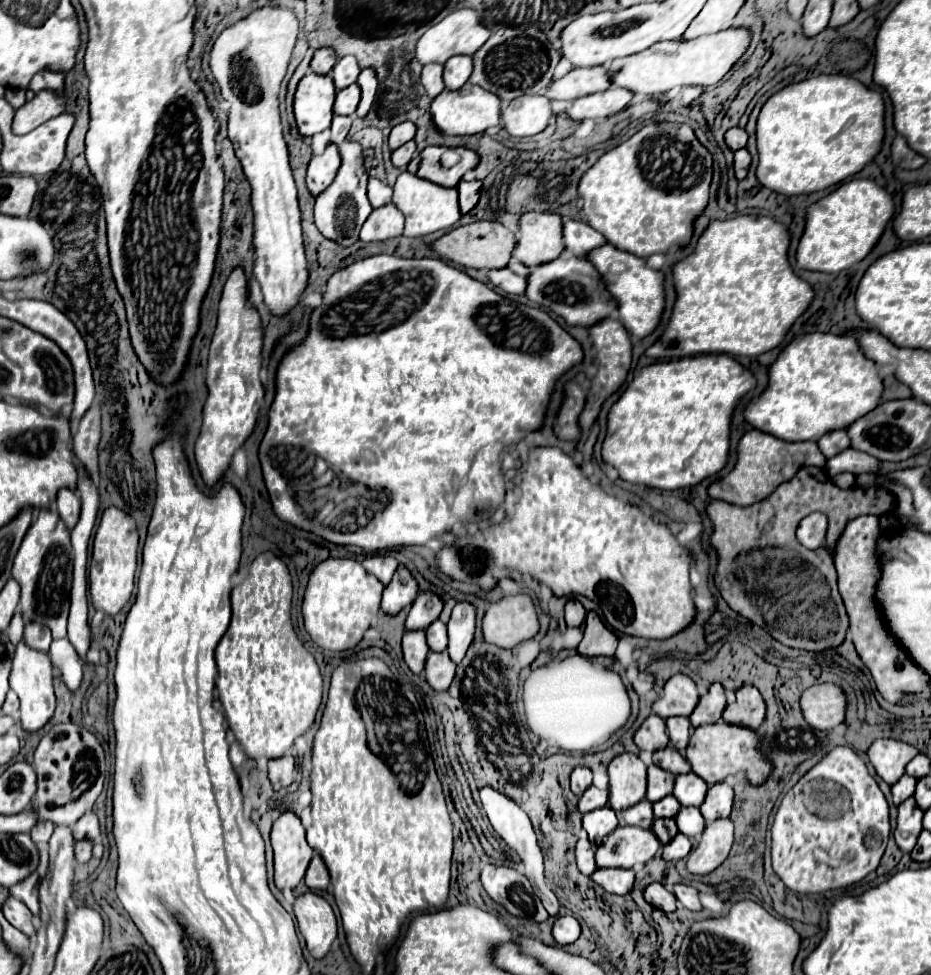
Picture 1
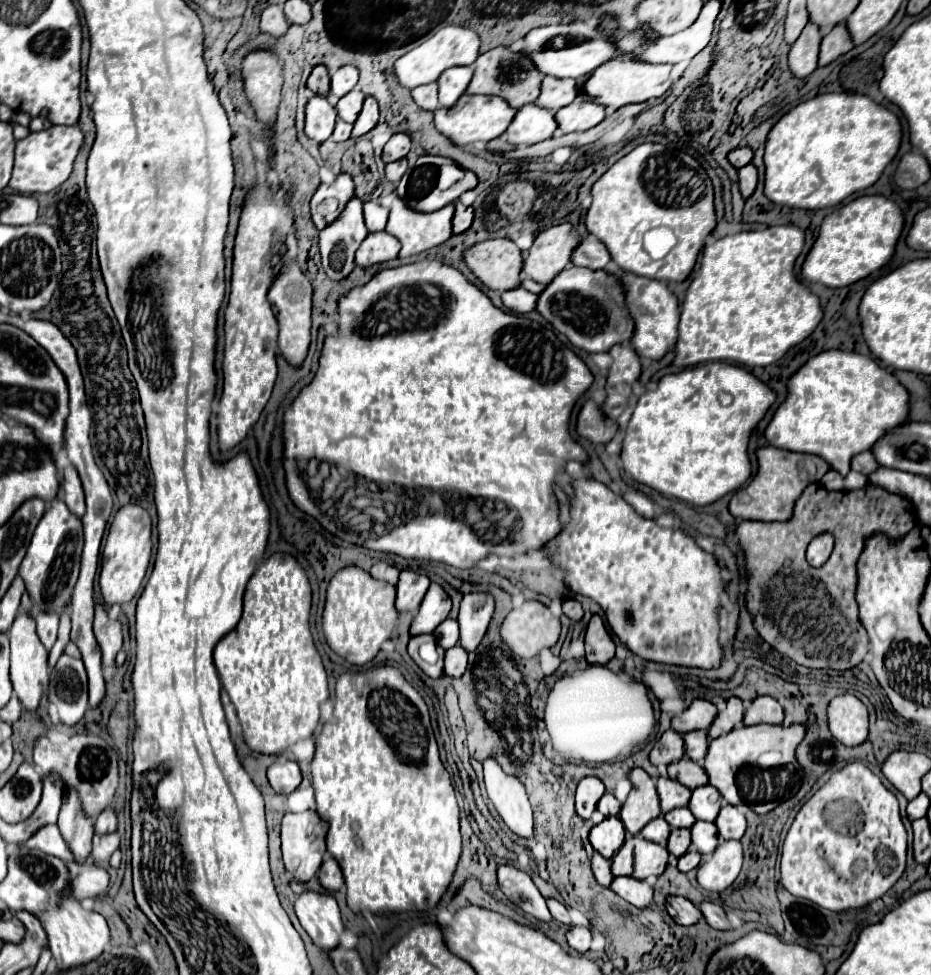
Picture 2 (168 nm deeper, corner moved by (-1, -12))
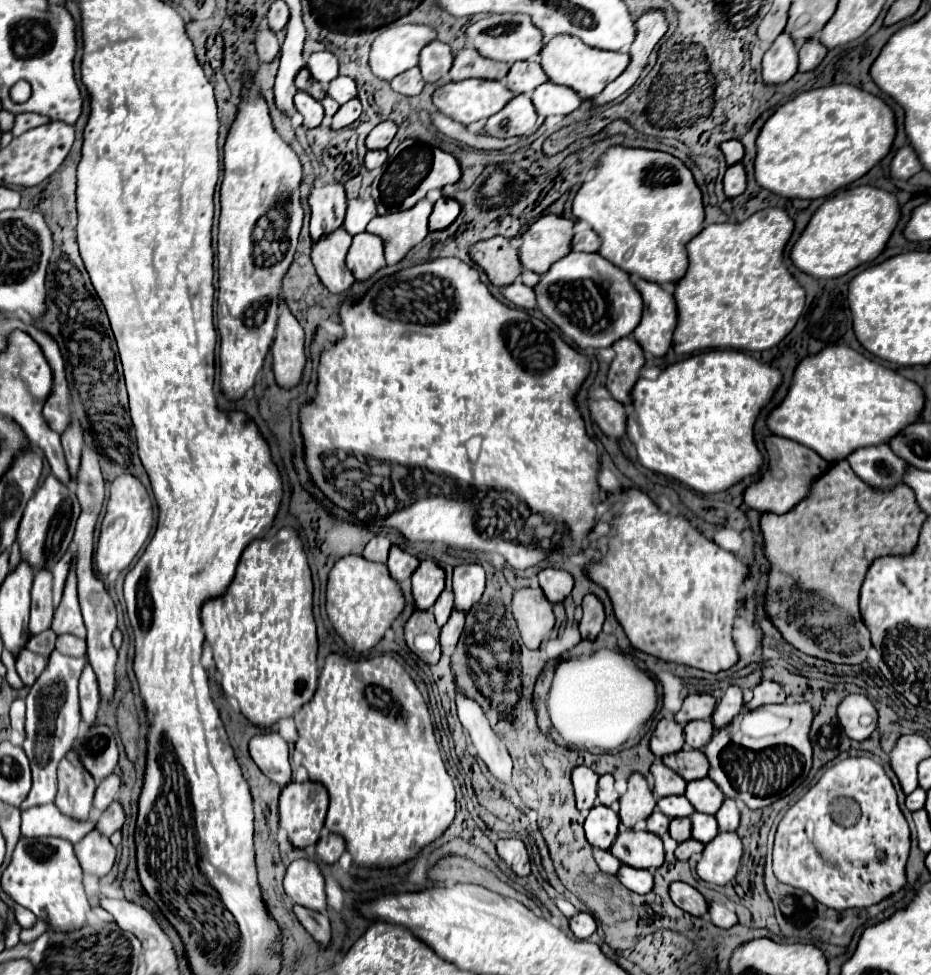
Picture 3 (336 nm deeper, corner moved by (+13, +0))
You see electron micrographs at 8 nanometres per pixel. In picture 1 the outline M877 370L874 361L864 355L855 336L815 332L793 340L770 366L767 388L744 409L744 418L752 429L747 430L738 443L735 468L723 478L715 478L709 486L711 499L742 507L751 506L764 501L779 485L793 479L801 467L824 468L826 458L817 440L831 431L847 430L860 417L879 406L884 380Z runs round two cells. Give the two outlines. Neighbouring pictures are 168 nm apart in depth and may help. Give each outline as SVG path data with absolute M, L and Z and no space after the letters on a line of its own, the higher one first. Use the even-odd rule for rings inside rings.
M820 332L804 334L785 347L770 366L767 388L748 403L744 418L752 428L783 441L817 441L831 431L847 430L860 417L879 406L884 380L877 370L874 361L864 355L855 336Z
M754 428L745 432L736 449L738 461L735 468L723 478L715 478L709 486L708 495L712 500L721 500L742 507L751 506L764 501L779 485L793 479L801 467L824 468L826 464L826 458L817 441L783 441Z

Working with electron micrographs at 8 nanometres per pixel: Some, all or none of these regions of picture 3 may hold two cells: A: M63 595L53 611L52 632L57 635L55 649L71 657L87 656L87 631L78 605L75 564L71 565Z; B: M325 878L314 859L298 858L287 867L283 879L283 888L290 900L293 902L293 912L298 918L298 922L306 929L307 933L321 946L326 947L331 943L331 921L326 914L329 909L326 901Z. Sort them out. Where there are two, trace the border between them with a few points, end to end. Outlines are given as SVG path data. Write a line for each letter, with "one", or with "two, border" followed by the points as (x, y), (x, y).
A: two, border (57, 636), (62, 633), (68, 633), (84, 638)
B: two, border (293, 904), (297, 903), (325, 912)

